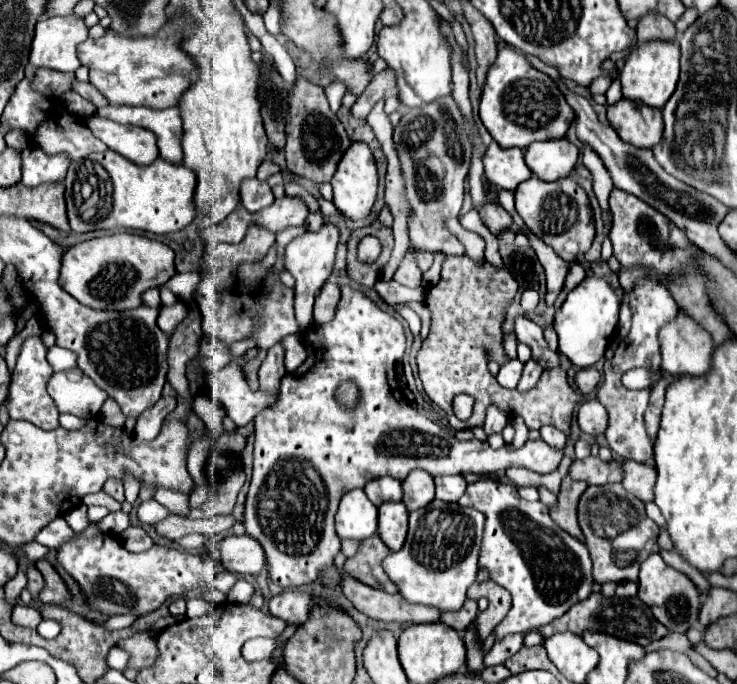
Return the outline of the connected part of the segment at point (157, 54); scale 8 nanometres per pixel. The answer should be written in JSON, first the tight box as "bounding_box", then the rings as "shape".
{"bounding_box":[78,24,198,110],"shape":[[[166,24],[152,38],[122,38],[106,30],[98,40],[84,40],[78,46],[80,62],[90,70],[90,84],[112,106],[148,106],[154,110],[176,106],[182,92],[194,82],[198,68],[180,48],[180,34]]]}

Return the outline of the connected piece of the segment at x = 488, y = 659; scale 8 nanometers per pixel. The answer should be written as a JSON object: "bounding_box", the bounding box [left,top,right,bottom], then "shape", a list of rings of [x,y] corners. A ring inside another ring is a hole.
{"bounding_box":[484,634,524,666],"shape":[[[508,634],[500,640],[494,642],[492,650],[484,656],[484,664],[486,666],[496,666],[496,664],[504,664],[512,654],[516,654],[524,644],[524,634]]]}

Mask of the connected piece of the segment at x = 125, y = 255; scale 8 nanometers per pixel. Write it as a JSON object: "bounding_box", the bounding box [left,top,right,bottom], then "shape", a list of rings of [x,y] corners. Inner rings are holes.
{"bounding_box":[60,234,176,310],"shape":[[[112,234],[112,236],[102,236],[102,238],[92,238],[86,242],[80,242],[72,246],[68,252],[62,256],[62,272],[60,272],[60,286],[74,296],[80,304],[94,308],[94,310],[128,310],[128,308],[138,308],[142,306],[142,294],[148,288],[158,288],[166,284],[172,276],[176,274],[174,270],[174,252],[158,242],[150,240],[146,236],[138,234]]]}

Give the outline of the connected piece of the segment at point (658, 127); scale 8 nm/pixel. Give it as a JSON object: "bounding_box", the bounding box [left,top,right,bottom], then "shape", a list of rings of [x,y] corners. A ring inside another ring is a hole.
{"bounding_box":[608,100,662,148],"shape":[[[620,100],[614,106],[608,106],[608,122],[610,126],[620,134],[620,138],[628,144],[636,144],[636,148],[654,148],[662,140],[662,112],[656,108],[650,108],[640,102],[632,100]]]}

